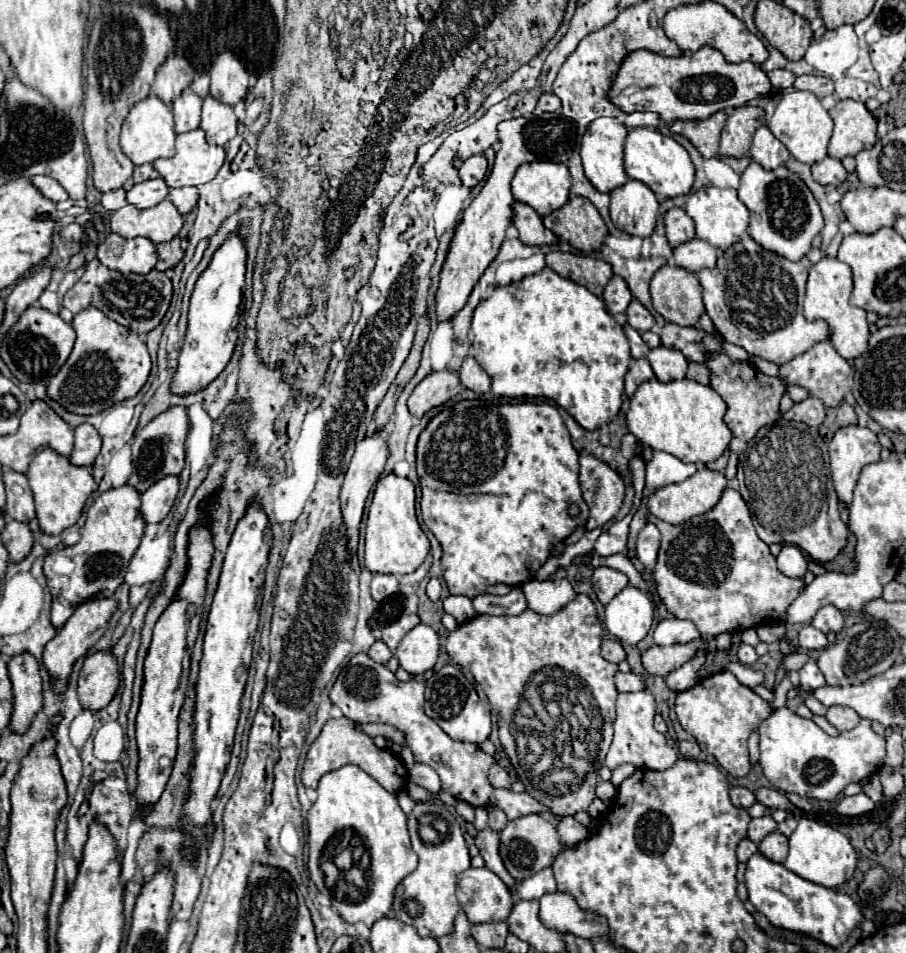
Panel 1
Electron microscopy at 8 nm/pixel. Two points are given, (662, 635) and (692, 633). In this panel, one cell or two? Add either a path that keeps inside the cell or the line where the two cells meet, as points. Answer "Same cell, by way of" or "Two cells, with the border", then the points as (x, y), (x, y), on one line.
Same cell, by way of (680, 627)

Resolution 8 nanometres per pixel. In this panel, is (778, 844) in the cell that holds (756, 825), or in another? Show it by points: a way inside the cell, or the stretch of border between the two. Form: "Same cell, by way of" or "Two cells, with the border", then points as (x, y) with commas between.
Two cells, with the border (758, 845), (766, 836), (768, 836), (768, 834), (777, 831)

